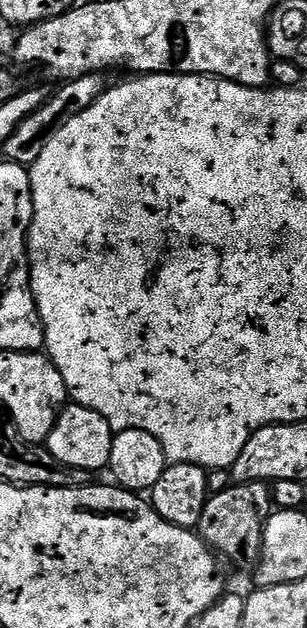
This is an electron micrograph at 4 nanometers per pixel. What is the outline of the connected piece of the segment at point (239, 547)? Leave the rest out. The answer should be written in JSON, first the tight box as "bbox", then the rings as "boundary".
{"bbox":[198,482,273,564],"boundary":[[[250,482],[249,484],[229,483],[229,488],[221,492],[213,491],[202,510],[198,525],[198,535],[217,557],[236,564],[248,564],[259,561],[264,524],[273,511],[272,496],[268,484]]]}

